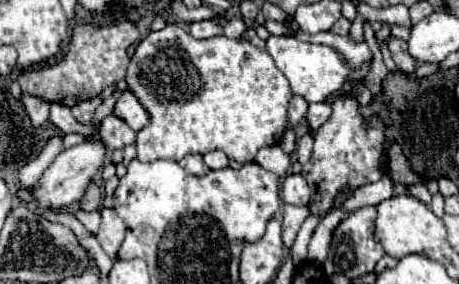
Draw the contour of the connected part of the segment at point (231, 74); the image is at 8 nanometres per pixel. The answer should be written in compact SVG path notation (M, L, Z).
M174 23L166 25L160 31L148 33L138 43L126 71L126 83L128 91L136 95L150 115L150 123L136 133L134 145L138 161L180 161L188 153L206 155L208 151L220 149L232 161L250 163L254 161L258 149L278 145L288 125L286 109L292 97L288 79L264 49L258 49L248 41L234 41L228 37L200 41Z

